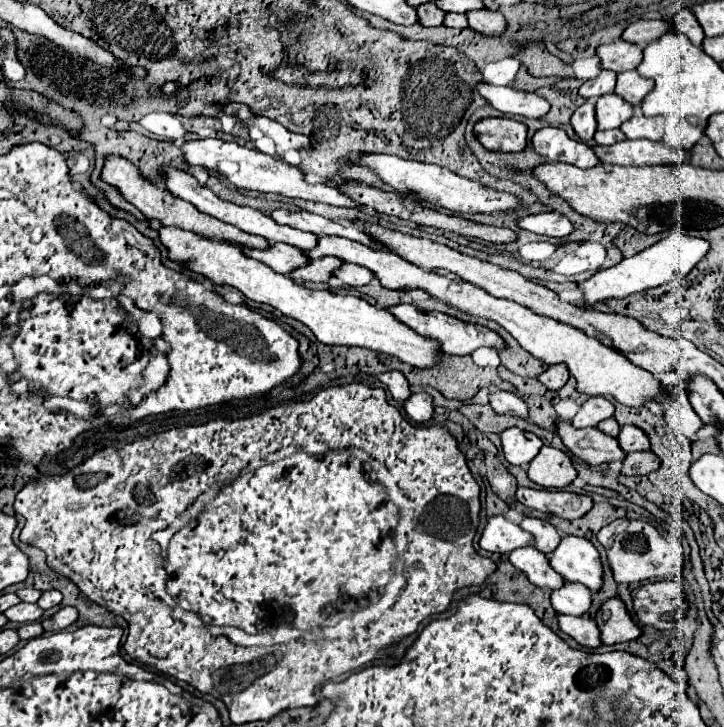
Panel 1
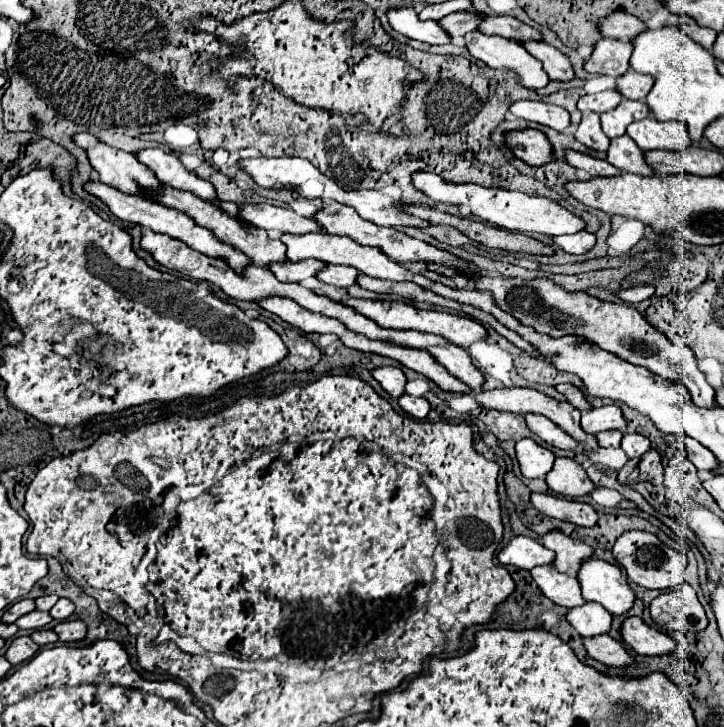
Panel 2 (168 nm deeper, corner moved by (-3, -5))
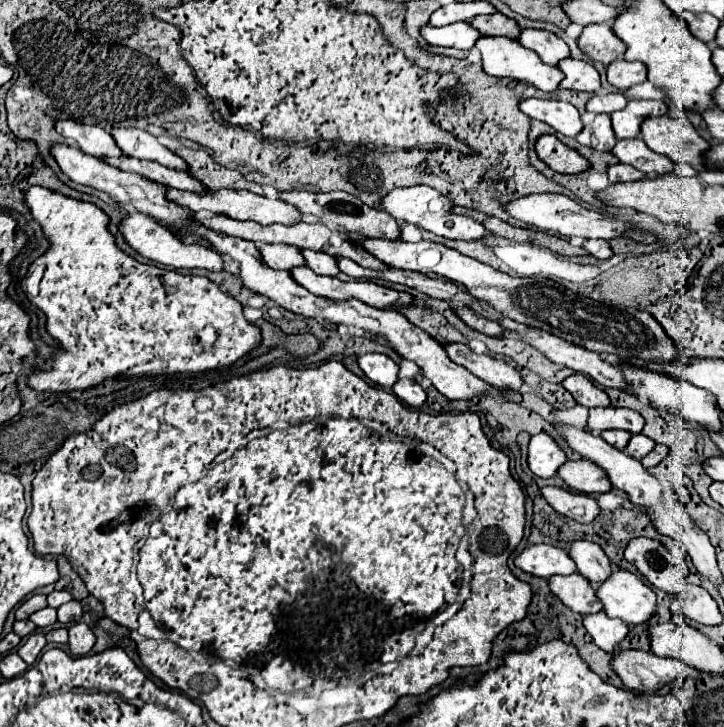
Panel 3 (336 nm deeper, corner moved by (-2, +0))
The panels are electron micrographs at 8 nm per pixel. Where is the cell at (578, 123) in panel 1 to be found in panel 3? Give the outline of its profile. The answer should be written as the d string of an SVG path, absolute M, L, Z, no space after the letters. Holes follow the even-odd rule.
M596 115L596 119L582 129L582 133L576 137L576 141L586 147L592 147L596 151L612 151L612 147L616 145L618 139L612 131L610 115Z

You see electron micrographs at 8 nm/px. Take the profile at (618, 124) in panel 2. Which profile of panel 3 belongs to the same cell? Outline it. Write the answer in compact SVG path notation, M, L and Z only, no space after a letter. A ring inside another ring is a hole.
M628 101L626 109L614 111L612 127L618 139L636 139L640 137L640 125L646 117L666 115L670 107L664 101Z

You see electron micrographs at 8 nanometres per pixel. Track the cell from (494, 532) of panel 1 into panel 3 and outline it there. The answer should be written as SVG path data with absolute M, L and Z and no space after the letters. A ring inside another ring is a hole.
M530 545L516 557L516 565L534 575L534 577L552 577L552 575L572 575L576 573L574 561L564 549L552 545Z

